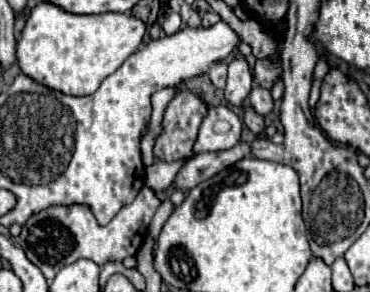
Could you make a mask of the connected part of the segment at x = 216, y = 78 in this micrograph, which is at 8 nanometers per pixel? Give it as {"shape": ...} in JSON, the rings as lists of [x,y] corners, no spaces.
{"shape":[[[218,62],[216,66],[212,66],[210,70],[210,80],[216,88],[225,88],[226,86],[226,64]]]}

